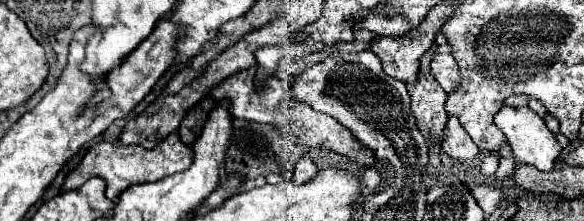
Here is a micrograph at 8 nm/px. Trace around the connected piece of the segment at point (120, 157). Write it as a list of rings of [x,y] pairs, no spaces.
[[[177,132],[169,134],[159,146],[155,146],[151,150],[147,150],[143,146],[121,146],[121,144],[111,144],[111,142],[99,142],[95,146],[91,146],[89,152],[79,162],[79,166],[67,174],[67,178],[61,186],[61,192],[79,188],[81,184],[85,184],[85,180],[99,176],[107,182],[107,194],[111,196],[111,200],[115,200],[131,184],[147,182],[147,180],[155,182],[155,180],[161,180],[173,172],[187,170],[191,166],[191,156],[193,156],[193,152],[179,140]]]

